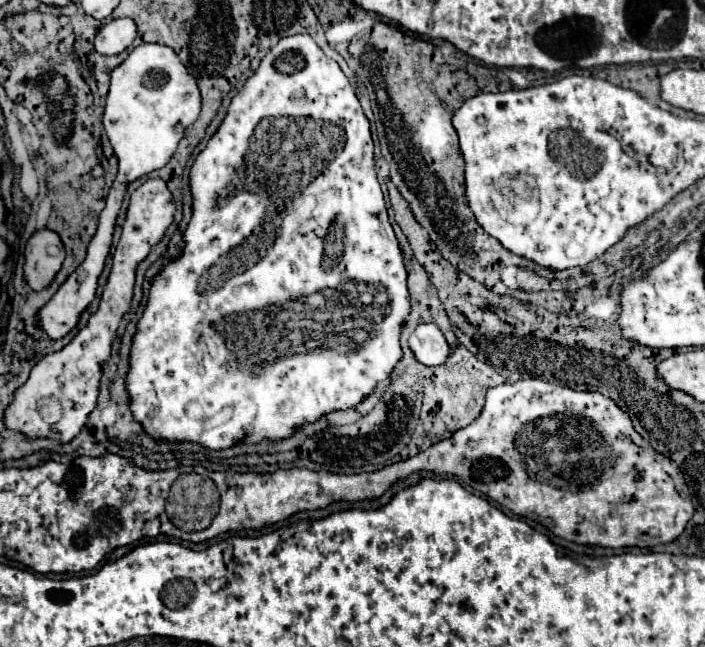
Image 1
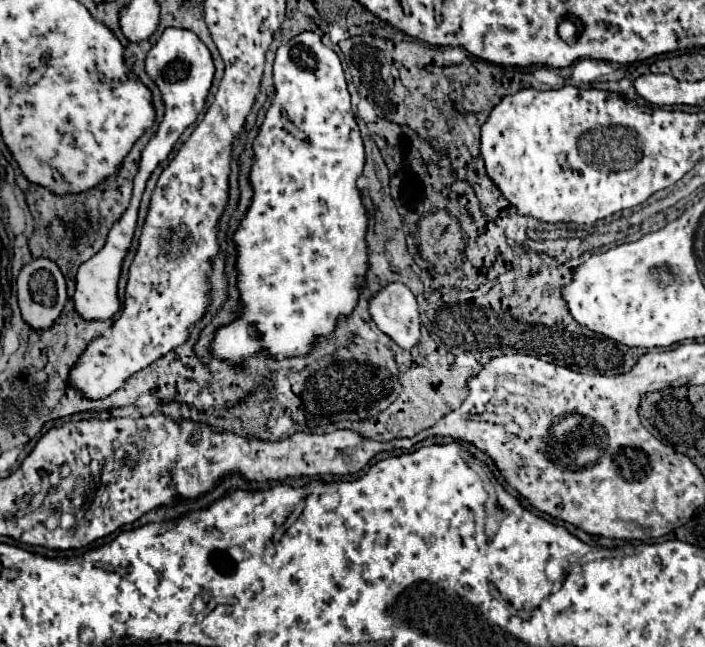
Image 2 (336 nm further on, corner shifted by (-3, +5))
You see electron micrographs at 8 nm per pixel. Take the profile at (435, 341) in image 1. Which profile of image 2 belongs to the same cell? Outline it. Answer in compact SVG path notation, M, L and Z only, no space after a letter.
M387 283L369 297L369 315L399 347L411 349L419 343L419 311L415 295L403 283Z

